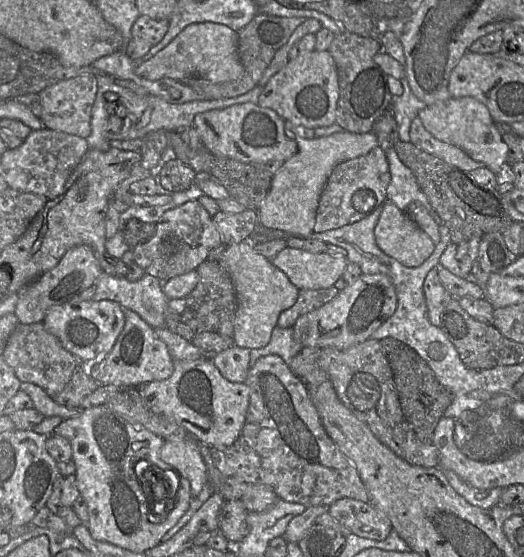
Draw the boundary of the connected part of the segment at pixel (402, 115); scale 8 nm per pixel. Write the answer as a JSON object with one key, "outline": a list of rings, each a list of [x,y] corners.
{"outline":[[[406,77],[400,81],[404,91],[398,98],[392,96],[392,112],[398,126],[400,141],[410,142],[411,122],[427,105],[413,94]]]}

